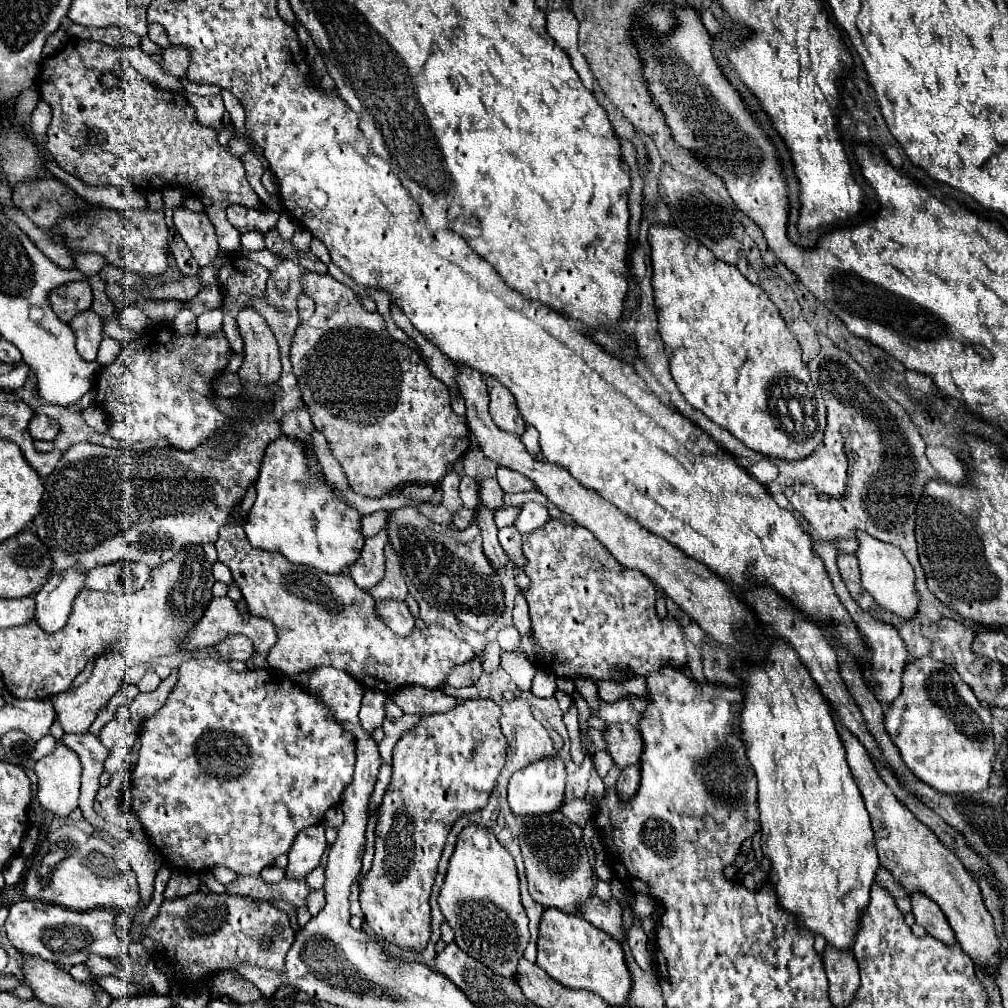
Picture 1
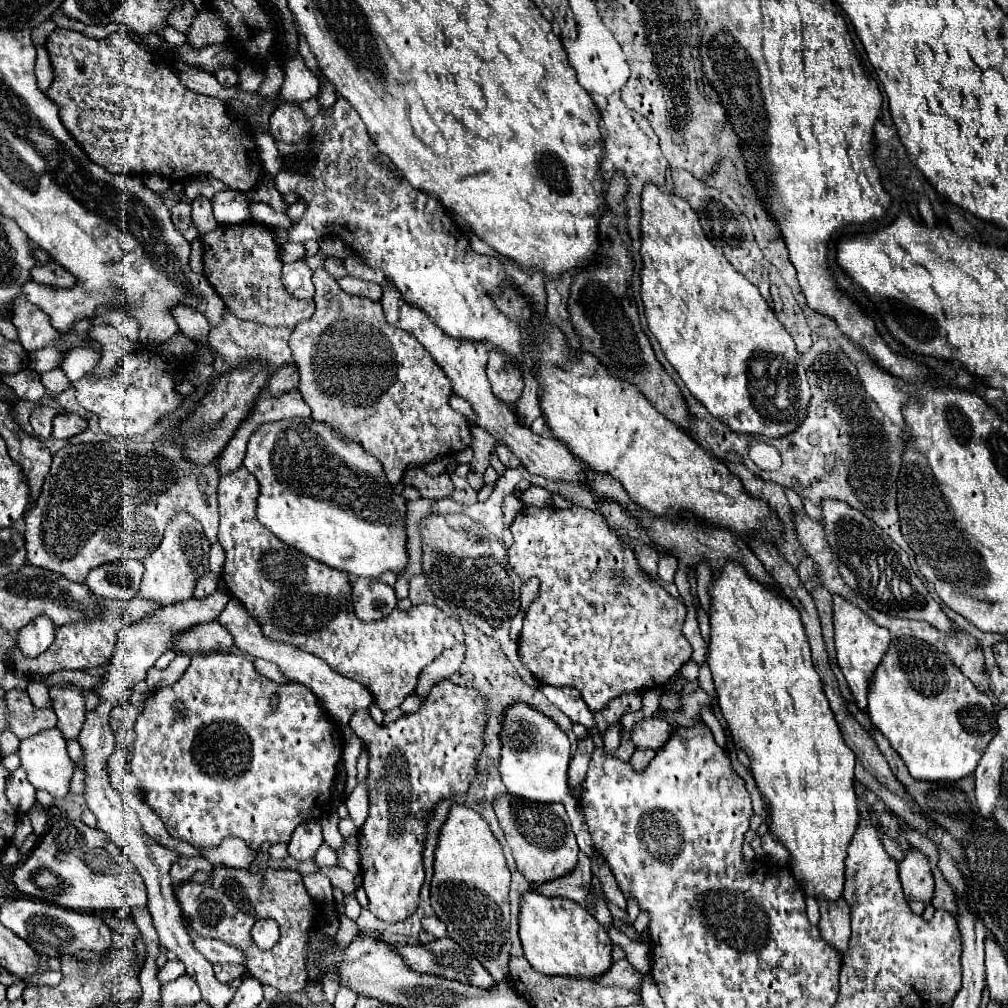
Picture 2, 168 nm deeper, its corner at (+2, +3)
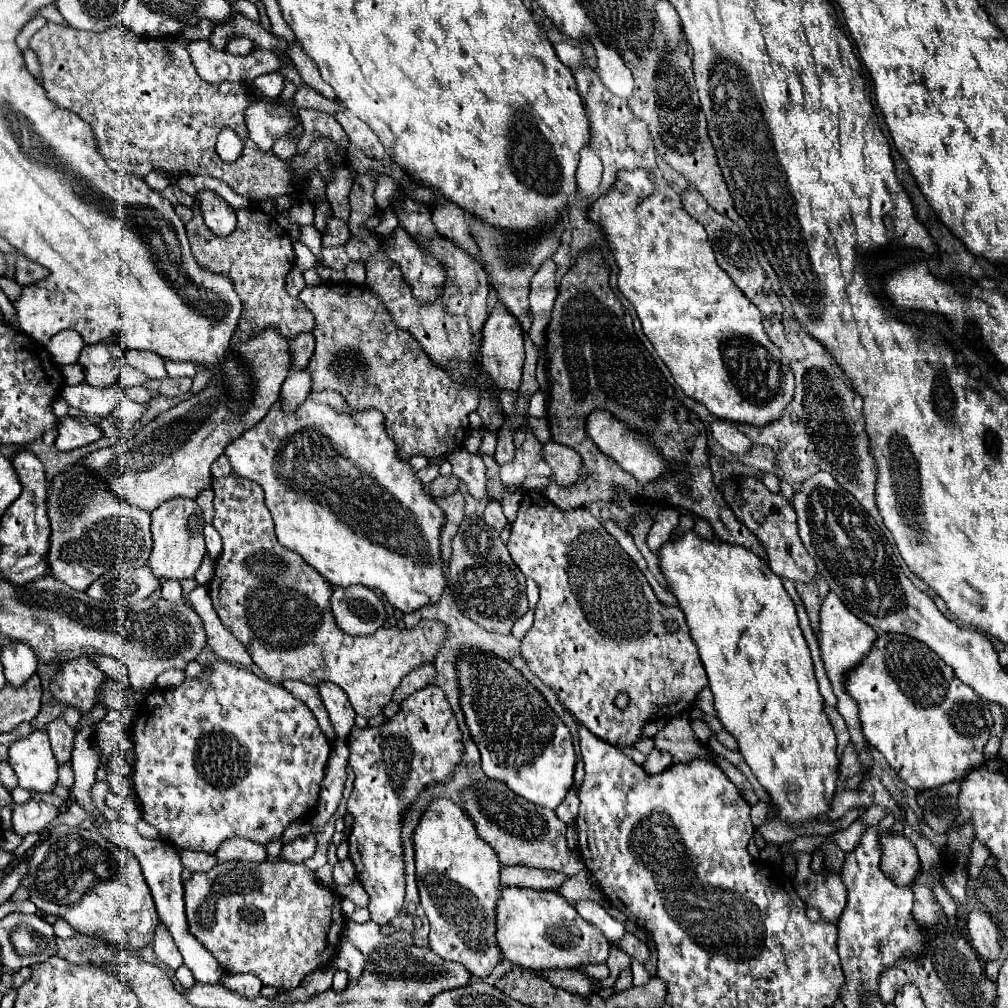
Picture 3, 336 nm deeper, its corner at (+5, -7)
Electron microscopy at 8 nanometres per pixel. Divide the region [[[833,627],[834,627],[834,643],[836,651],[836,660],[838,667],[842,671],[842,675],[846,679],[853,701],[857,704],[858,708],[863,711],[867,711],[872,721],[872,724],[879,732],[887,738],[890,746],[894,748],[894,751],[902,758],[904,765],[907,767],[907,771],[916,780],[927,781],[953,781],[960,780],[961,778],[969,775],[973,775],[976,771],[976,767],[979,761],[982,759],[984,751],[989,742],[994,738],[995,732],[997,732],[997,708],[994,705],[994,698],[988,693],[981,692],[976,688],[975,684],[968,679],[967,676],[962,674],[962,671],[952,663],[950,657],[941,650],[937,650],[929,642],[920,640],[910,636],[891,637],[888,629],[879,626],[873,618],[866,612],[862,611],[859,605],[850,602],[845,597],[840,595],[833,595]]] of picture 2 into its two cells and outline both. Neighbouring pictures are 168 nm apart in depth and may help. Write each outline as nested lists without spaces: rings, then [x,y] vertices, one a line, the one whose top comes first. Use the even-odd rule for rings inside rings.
[[[833,595],[832,619],[838,667],[846,679],[853,701],[860,710],[865,711],[870,678],[891,643],[891,634],[888,629],[879,626],[869,614],[862,611],[859,605],[840,595]]]
[[[910,636],[891,637],[891,643],[869,681],[867,709],[872,724],[887,738],[916,780],[953,781],[973,775],[997,732],[994,698],[981,692],[950,657],[929,642]]]

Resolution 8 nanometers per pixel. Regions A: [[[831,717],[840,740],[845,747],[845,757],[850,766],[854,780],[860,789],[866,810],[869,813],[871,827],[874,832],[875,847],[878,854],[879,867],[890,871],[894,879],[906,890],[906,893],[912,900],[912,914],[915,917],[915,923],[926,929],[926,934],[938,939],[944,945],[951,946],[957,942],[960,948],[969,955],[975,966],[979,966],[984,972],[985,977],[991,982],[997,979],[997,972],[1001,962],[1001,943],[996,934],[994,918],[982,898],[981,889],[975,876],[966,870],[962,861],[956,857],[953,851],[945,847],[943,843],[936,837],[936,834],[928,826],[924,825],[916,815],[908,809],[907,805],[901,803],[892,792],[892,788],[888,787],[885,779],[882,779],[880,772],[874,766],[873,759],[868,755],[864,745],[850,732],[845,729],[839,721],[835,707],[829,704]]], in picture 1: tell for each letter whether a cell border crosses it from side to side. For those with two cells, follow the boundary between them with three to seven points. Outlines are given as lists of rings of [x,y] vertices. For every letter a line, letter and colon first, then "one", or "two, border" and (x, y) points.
A: two, border (910, 896), (919, 892), (930, 899), (945, 917), (953, 931), (956, 942)

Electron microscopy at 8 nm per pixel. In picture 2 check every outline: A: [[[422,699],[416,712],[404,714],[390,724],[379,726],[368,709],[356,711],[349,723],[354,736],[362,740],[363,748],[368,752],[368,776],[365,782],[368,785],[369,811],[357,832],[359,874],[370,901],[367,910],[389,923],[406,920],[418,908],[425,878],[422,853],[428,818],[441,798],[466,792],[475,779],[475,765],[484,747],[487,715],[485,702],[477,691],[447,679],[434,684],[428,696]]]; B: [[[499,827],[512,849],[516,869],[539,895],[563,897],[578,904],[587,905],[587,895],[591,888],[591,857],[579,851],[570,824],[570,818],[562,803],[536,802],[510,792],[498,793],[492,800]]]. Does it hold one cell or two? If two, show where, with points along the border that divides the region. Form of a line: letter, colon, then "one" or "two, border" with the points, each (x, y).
A: one
B: two, border (579, 851), (577, 863), (565, 875), (545, 880), (533, 886)

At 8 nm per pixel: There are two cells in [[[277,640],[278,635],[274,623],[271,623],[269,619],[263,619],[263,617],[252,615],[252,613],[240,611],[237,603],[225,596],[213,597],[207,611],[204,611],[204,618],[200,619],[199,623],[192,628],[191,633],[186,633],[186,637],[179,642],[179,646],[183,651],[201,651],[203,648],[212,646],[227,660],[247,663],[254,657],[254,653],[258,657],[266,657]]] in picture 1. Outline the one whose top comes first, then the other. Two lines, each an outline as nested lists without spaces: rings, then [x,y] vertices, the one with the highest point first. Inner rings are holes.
[[[228,596],[213,597],[207,611],[204,611],[204,618],[200,619],[199,623],[192,628],[191,633],[186,633],[186,637],[179,642],[179,646],[183,651],[201,651],[203,648],[213,647],[213,645],[220,643],[225,638],[242,635],[252,640],[258,657],[266,657],[271,651],[271,647],[278,640],[274,623],[271,623],[269,619],[263,619],[263,617],[252,615],[252,613],[240,611],[237,603],[234,603]]]
[[[231,636],[220,643],[213,645],[213,648],[227,660],[235,660],[241,663],[251,661],[256,653],[252,640],[242,636]]]

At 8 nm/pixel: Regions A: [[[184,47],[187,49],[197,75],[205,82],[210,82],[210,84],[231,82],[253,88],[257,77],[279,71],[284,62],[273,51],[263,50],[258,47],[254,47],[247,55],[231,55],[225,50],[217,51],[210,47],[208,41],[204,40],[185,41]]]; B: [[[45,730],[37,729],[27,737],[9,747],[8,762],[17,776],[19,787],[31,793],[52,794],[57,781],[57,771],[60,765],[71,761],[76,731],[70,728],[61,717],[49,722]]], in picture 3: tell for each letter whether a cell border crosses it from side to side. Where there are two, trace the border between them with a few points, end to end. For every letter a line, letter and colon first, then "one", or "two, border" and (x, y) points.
A: one
B: two, border (45, 729), (52, 754), (60, 764)

